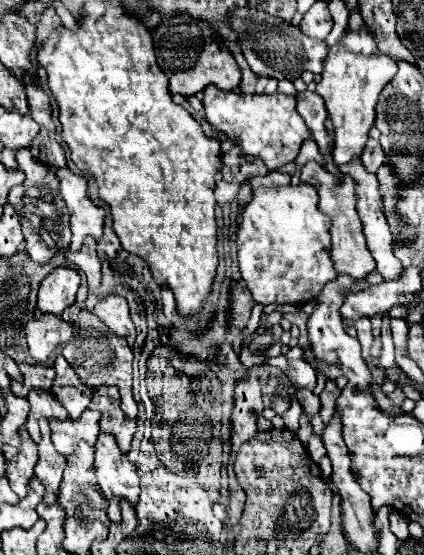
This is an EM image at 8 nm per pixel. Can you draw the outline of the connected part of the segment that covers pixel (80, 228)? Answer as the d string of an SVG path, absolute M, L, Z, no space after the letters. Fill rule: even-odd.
M68 168L56 170L60 180L60 194L70 212L70 228L72 228L72 244L70 250L78 252L84 246L84 240L90 236L96 242L102 238L104 230L104 208L94 206L86 196L86 178L72 174Z

